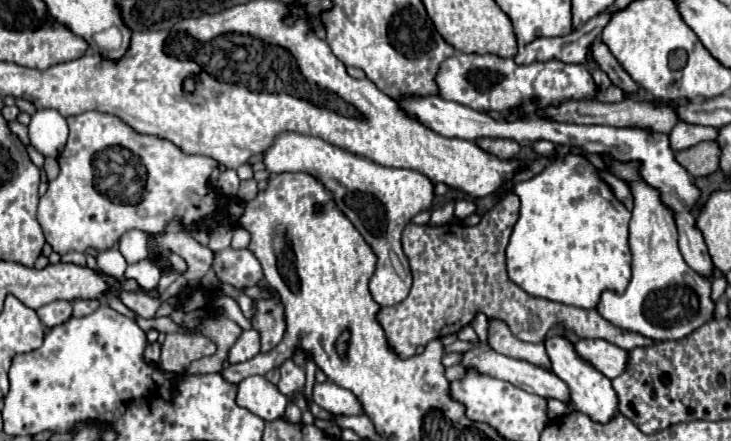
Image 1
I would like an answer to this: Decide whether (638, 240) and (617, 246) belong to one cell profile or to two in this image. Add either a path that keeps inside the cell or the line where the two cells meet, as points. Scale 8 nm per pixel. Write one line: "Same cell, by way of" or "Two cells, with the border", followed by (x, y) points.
Two cells, with the border (600, 298), (604, 291), (615, 291), (616, 293), (624, 294), (626, 287), (628, 287), (631, 281), (631, 253), (630, 246), (628, 245), (631, 212)

